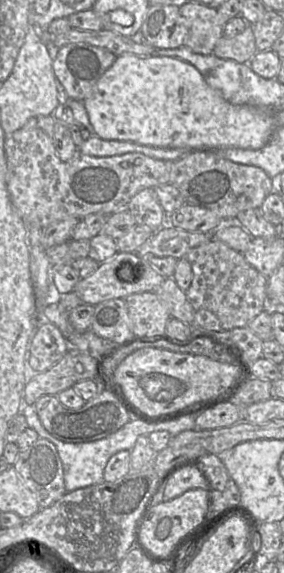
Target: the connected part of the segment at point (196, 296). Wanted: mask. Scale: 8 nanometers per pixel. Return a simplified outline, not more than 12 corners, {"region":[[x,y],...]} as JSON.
{"region":[[212,239],[183,258],[195,332],[247,327],[268,278]]}

